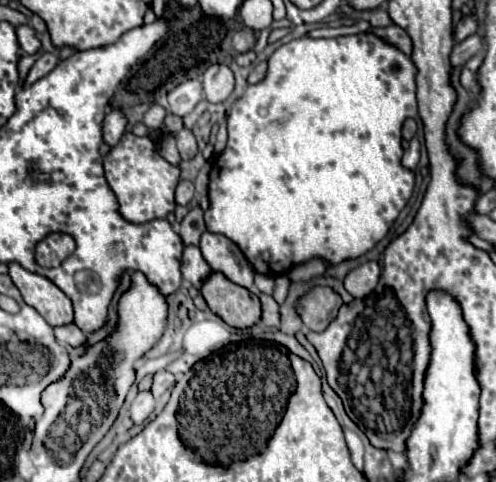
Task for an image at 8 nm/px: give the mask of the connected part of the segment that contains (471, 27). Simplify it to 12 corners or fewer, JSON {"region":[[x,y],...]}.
{"region":[[464,16],[454,28],[454,42],[478,30],[476,16]]}

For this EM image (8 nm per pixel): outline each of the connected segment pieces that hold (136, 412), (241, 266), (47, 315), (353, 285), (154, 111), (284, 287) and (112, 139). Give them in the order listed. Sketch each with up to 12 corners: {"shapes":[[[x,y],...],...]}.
{"shapes":[[[150,390],[140,392],[132,402],[130,416],[142,424],[156,406]],[[204,232],[200,250],[214,272],[252,288],[256,270],[232,240]],[[10,264],[24,302],[50,326],[72,322],[72,302],[52,280]],[[364,262],[344,276],[354,298],[366,298],[380,278],[376,262]],[[160,104],[144,114],[148,128],[158,128],[166,116],[166,108]],[[287,273],[275,277],[273,298],[280,305],[290,286]],[[110,110],[102,122],[102,136],[116,146],[126,132],[128,118],[122,110]]]}

